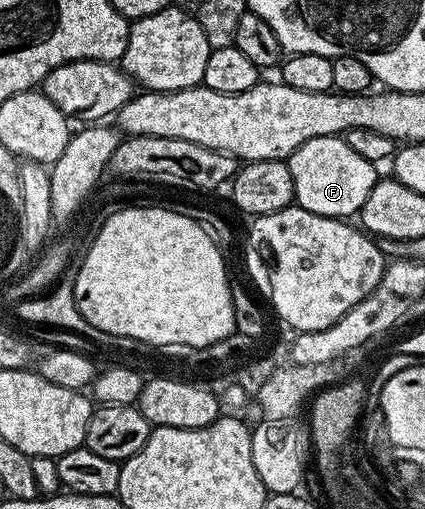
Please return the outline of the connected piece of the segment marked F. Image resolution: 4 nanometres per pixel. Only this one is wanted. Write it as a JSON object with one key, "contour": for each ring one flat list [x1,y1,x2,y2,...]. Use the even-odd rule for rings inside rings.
{"contour":[[340,135,310,139,302,143,302,147,294,150,286,160,290,167,290,175,294,175,295,204,314,215,323,217,348,219,351,218,351,213,352,216,359,214,362,203,366,203,366,195,370,195,378,180,377,166,371,161,362,159,362,155,358,155,358,151,354,151,354,147,350,147,347,140]]}

